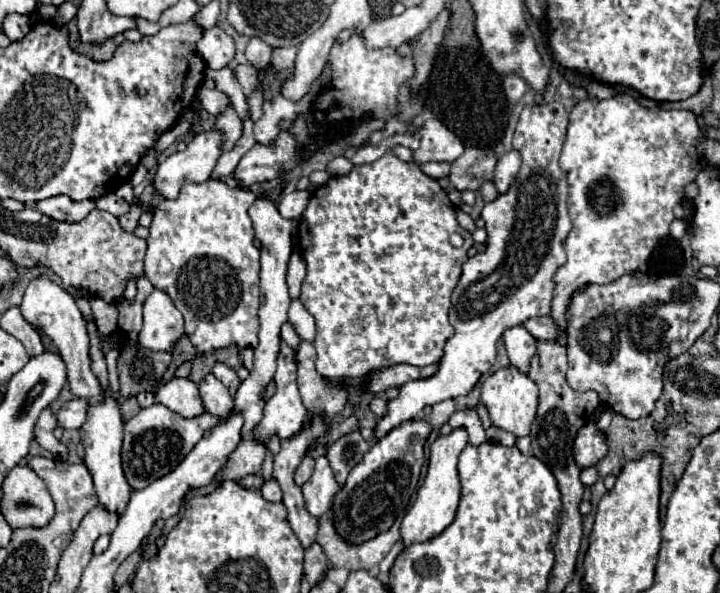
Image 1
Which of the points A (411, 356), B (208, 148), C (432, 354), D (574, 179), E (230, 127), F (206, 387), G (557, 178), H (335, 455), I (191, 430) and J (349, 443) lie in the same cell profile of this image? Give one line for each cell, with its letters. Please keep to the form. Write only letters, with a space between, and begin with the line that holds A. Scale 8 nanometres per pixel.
A C
B
D
E
F
G
H J
I

